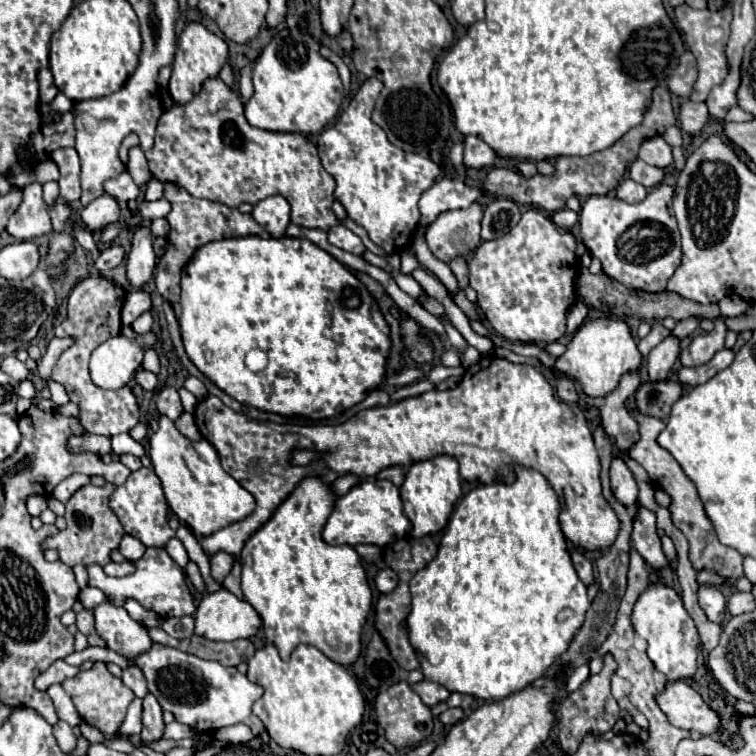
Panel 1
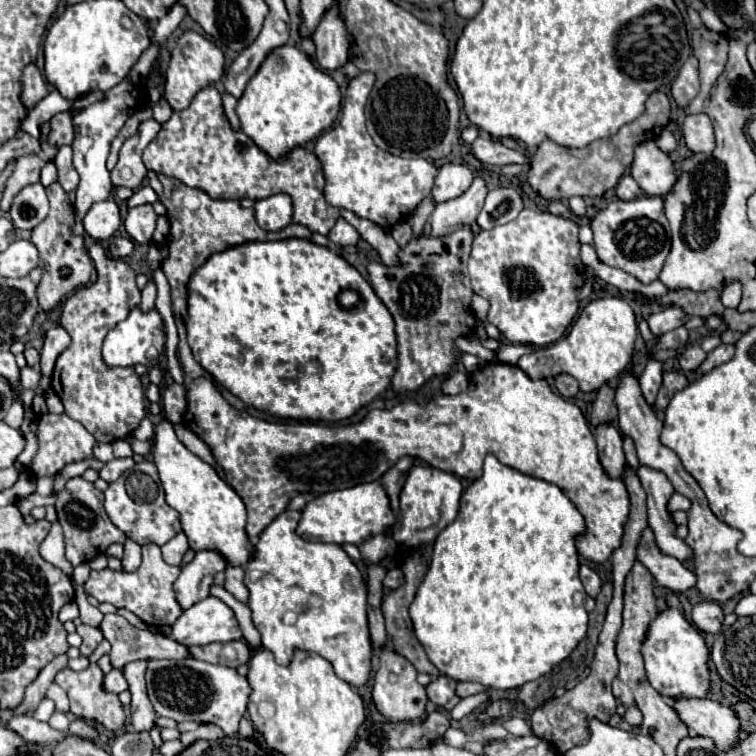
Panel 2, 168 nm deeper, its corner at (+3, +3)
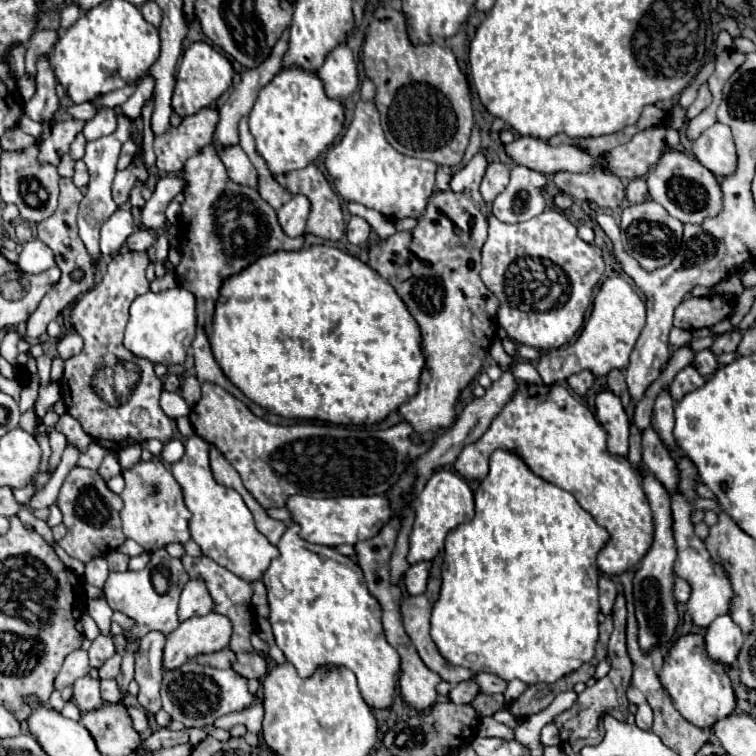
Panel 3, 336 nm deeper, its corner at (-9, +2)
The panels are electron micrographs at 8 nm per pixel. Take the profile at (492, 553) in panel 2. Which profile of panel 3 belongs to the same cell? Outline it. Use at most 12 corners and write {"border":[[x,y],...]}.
{"border":[[512,451],[448,533],[432,641],[554,683],[610,533]]}

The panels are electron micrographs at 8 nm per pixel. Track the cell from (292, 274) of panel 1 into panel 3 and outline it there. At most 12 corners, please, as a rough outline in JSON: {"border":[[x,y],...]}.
{"border":[[330,245],[226,279],[210,345],[288,419],[374,425],[420,327]]}

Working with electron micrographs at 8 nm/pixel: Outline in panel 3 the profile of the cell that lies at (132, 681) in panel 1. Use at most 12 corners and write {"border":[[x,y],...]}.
{"border":[[114,679],[100,681],[106,703],[120,701],[120,689]]}

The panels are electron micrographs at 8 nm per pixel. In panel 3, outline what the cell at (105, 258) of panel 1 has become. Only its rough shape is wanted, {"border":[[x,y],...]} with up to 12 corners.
{"border":[[138,229],[128,237],[128,249],[146,251],[154,243],[148,229]]}

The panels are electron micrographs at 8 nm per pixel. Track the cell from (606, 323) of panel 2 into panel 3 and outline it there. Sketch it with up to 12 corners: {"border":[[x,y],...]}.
{"border":[[606,279],[580,337],[544,353],[546,385],[626,369],[646,321],[624,279]]}

